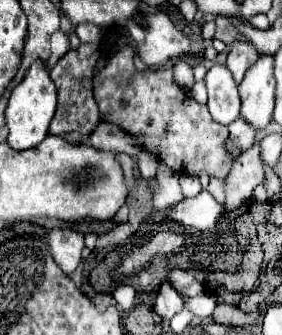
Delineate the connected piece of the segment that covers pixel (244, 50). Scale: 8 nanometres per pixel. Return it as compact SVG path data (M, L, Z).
M236 42L228 48L228 60L226 60L226 68L232 72L234 82L240 84L248 66L252 66L252 62L256 62L258 52L250 42Z

